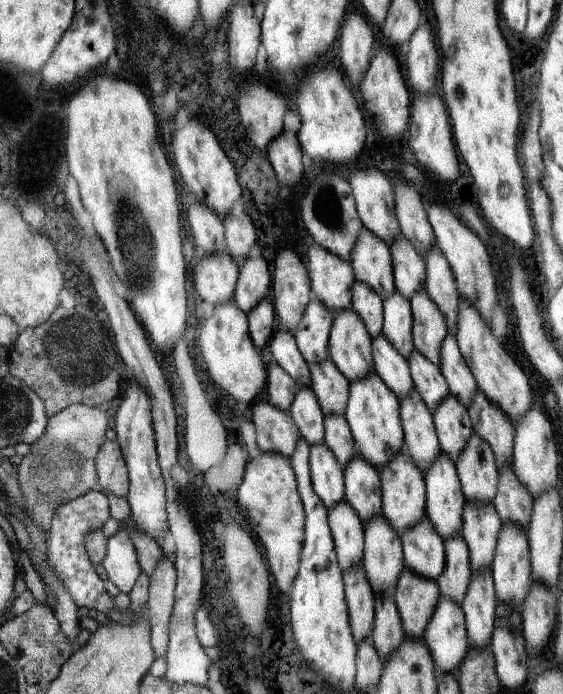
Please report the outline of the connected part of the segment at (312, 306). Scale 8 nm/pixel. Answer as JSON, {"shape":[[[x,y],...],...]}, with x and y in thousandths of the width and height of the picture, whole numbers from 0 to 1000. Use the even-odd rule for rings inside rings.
{"shape":[[[554,418],[549,431],[535,465],[519,481],[540,519],[547,526],[554,526],[574,523],[584,516],[583,488],[593,457]]]}

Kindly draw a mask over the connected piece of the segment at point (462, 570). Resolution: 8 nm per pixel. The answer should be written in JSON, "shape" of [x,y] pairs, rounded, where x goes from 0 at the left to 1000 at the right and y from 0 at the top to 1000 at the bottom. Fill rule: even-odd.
{"shape":[[[821,772],[789,777],[787,785],[792,804],[776,843],[785,860],[806,866],[819,876],[838,827],[833,793]]]}

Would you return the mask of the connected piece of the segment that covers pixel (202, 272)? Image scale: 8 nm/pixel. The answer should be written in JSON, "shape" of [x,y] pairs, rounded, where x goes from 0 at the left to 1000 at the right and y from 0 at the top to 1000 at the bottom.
{"shape":[[[352,363],[345,406],[362,437],[377,435],[385,442],[414,435],[425,385],[426,379],[417,378],[405,363],[375,370]]]}

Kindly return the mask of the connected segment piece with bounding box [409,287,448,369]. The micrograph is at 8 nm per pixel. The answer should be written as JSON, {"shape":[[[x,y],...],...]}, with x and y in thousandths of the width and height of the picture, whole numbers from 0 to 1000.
{"shape":[[[753,414],[726,434],[734,452],[735,501],[782,532],[785,494],[796,481],[789,454],[767,435]]]}

